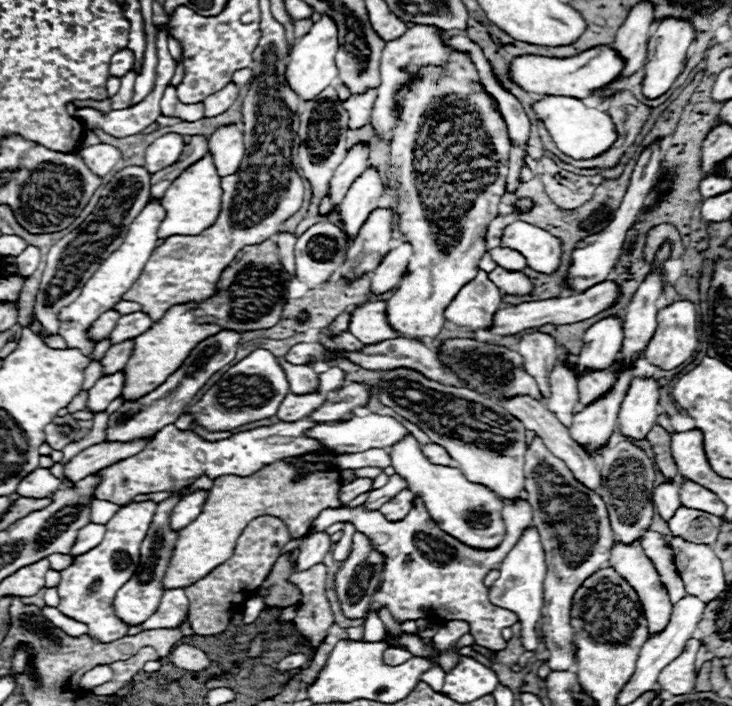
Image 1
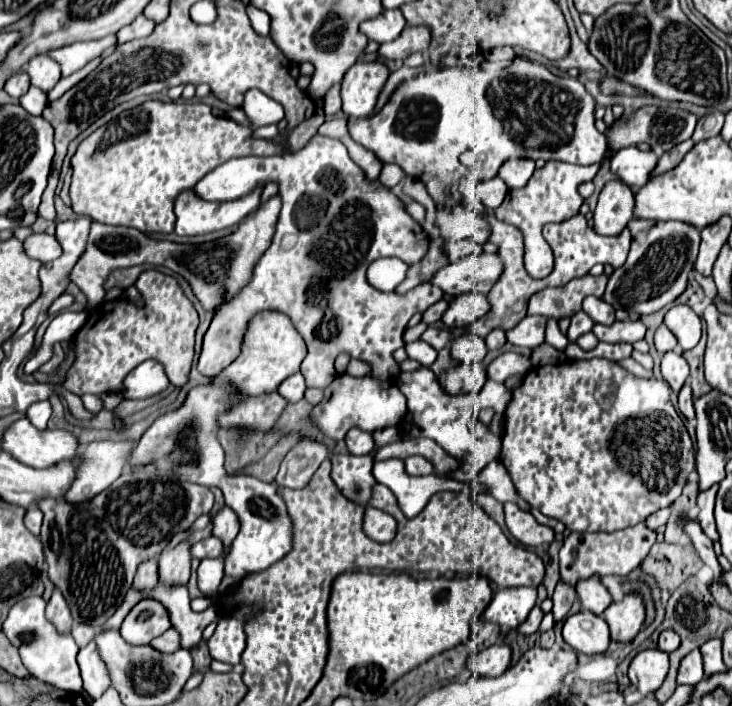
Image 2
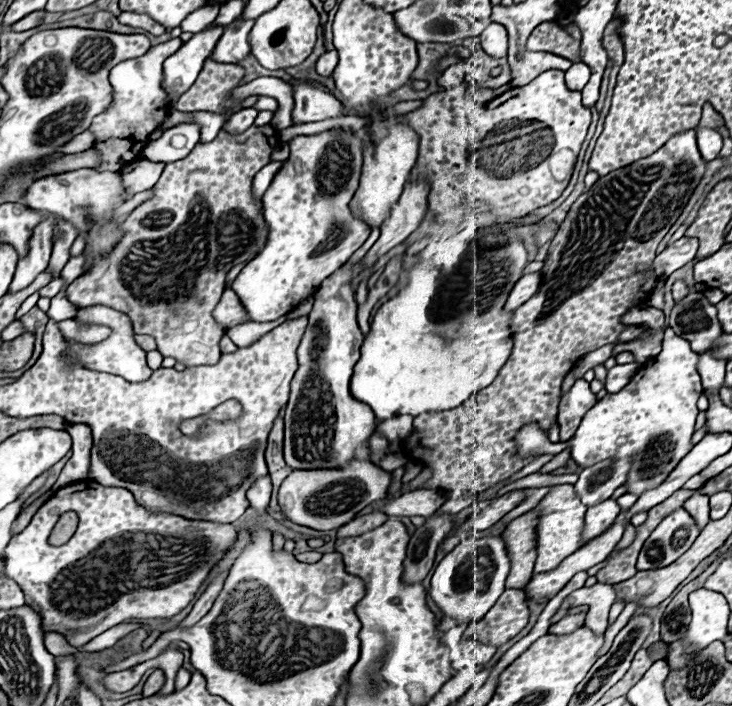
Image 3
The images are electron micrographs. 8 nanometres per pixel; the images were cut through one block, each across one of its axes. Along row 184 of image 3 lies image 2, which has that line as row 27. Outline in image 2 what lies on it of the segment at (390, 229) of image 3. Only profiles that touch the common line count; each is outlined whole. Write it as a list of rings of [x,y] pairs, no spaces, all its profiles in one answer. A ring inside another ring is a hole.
[[[406,26],[396,40],[380,44],[378,52],[384,58],[404,60],[414,52],[424,52],[428,48],[428,40],[430,40],[428,26]]]

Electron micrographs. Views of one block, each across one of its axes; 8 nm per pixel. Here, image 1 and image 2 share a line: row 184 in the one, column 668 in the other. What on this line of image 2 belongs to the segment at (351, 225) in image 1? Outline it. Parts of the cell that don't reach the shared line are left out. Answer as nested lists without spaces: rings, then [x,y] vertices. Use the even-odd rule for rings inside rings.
[[[670,350],[670,352],[662,354],[660,372],[662,372],[662,378],[670,384],[670,388],[674,392],[678,392],[688,378],[688,362],[684,360],[680,350]]]

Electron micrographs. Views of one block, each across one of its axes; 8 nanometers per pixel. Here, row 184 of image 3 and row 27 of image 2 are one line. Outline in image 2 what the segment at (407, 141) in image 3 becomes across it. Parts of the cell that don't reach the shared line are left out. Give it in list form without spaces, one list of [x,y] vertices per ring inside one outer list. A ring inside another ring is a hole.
[[[394,8],[394,10],[382,10],[382,14],[372,20],[364,20],[360,24],[360,32],[366,34],[368,40],[384,44],[384,42],[398,38],[404,26],[406,26],[406,20],[400,8]]]

